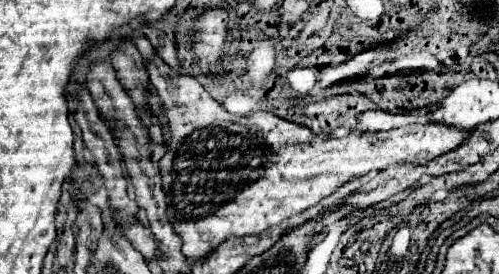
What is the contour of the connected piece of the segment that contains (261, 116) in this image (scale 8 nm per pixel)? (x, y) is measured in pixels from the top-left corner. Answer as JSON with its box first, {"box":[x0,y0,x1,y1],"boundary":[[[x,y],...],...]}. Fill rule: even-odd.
{"box":[144,56,468,258],"boundary":[[[154,56],[144,64],[148,68],[154,92],[162,100],[162,110],[170,128],[170,144],[158,166],[168,202],[166,214],[174,232],[182,238],[182,250],[186,258],[204,258],[212,248],[218,246],[218,242],[224,242],[232,236],[260,234],[266,228],[320,204],[342,184],[360,178],[370,170],[382,170],[396,162],[426,164],[432,158],[460,146],[468,134],[466,130],[428,122],[394,128],[388,132],[352,132],[344,138],[332,138],[330,134],[314,134],[308,126],[288,122],[272,112],[254,112],[250,116],[230,114],[202,88],[196,78],[172,72],[160,56]]]}

